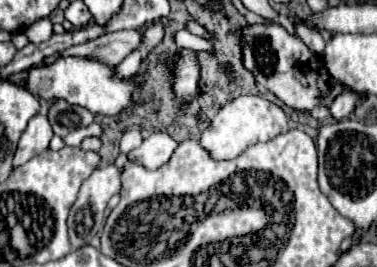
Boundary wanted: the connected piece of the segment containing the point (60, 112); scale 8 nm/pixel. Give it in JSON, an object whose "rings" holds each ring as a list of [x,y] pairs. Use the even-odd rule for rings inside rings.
{"rings":[[[56,100],[48,110],[48,120],[52,124],[54,134],[66,136],[74,128],[84,128],[92,124],[92,114],[86,108],[68,104],[66,100]]]}

